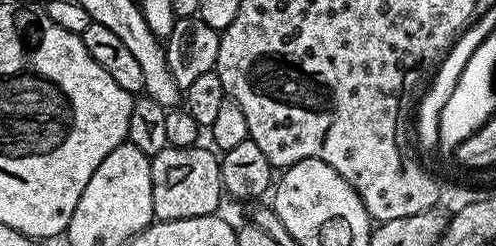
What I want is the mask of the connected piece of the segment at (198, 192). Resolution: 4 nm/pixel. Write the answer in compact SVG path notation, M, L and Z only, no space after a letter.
M167 145L158 154L150 157L152 171L152 207L154 221L175 221L209 217L219 212L218 204L224 198L222 166L220 157L213 148L172 147Z

